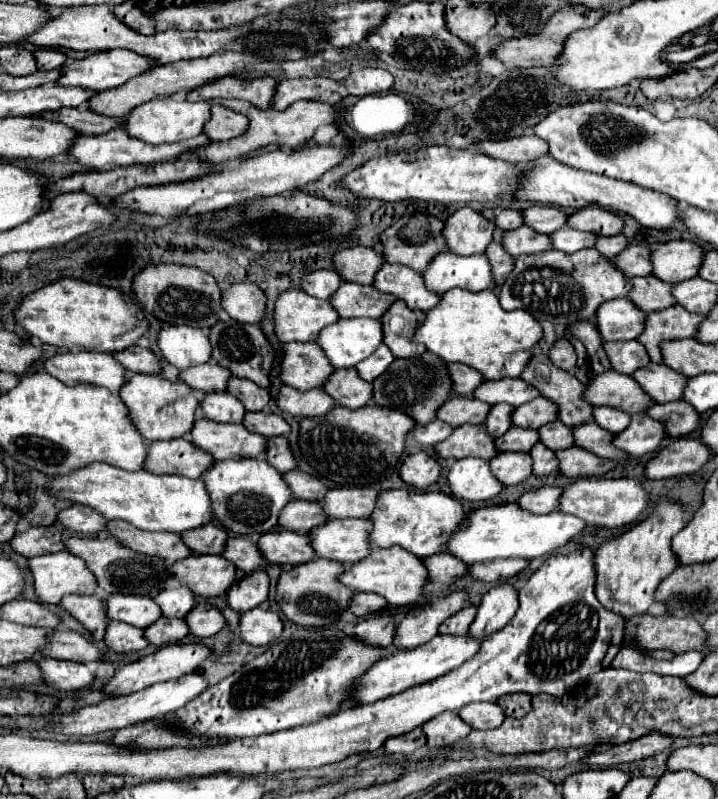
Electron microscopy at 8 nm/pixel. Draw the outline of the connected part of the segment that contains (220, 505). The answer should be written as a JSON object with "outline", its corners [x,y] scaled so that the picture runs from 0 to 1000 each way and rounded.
{"outline":[[[315,574],[298,577],[281,594],[287,615],[295,627],[298,650],[326,670],[370,667],[384,660],[390,637],[407,627],[407,617],[382,584],[368,574]]]}

